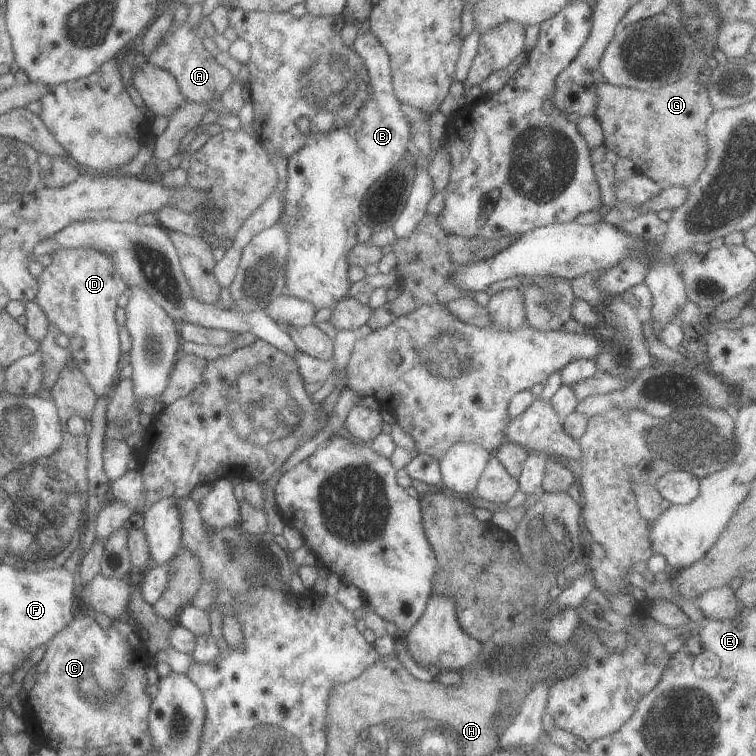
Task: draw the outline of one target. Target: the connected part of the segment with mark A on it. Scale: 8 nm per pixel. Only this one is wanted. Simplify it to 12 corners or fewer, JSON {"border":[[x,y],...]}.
{"border":[[204,17],[172,22],[149,64],[171,74],[189,102],[211,104],[235,81],[201,43]]}

